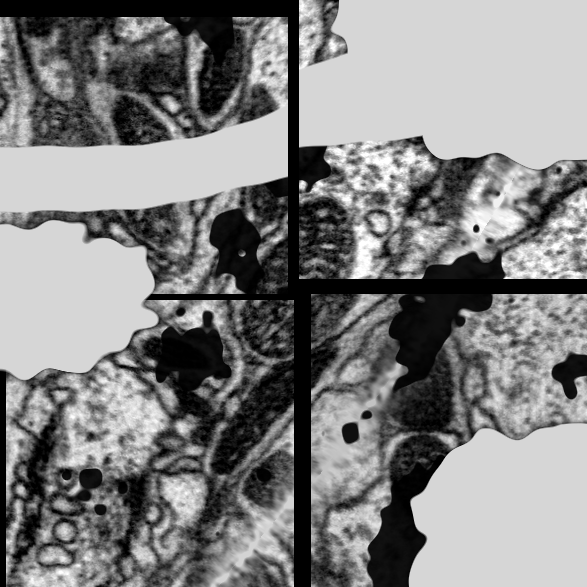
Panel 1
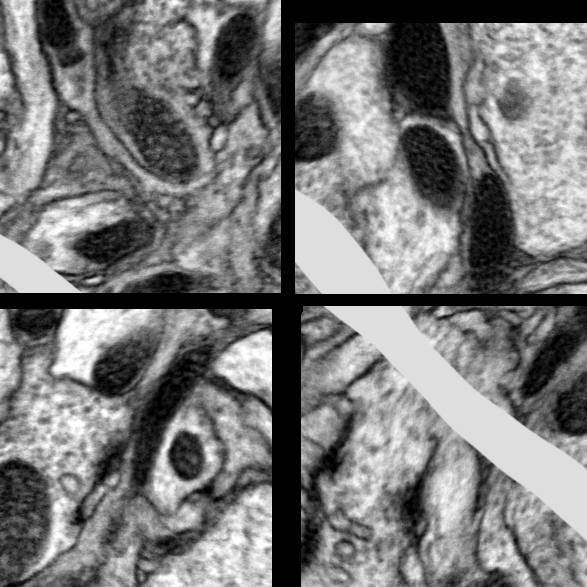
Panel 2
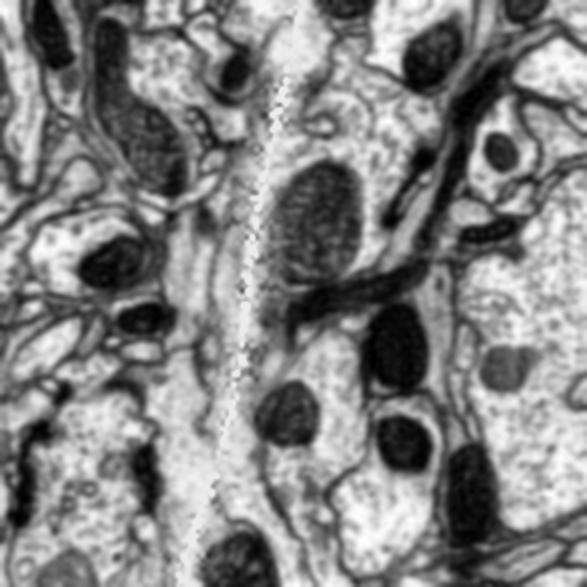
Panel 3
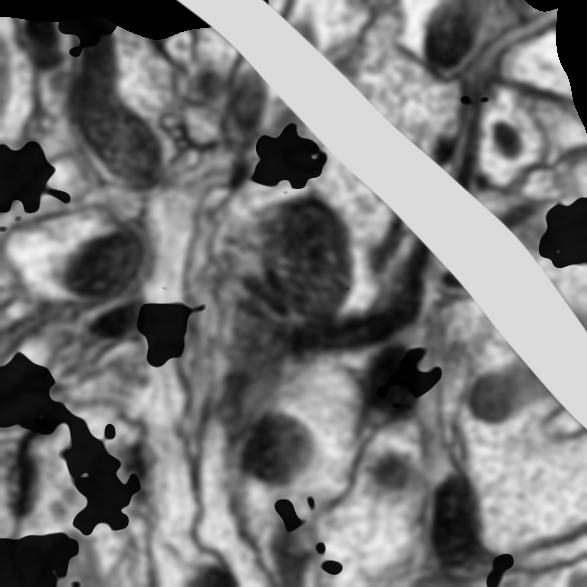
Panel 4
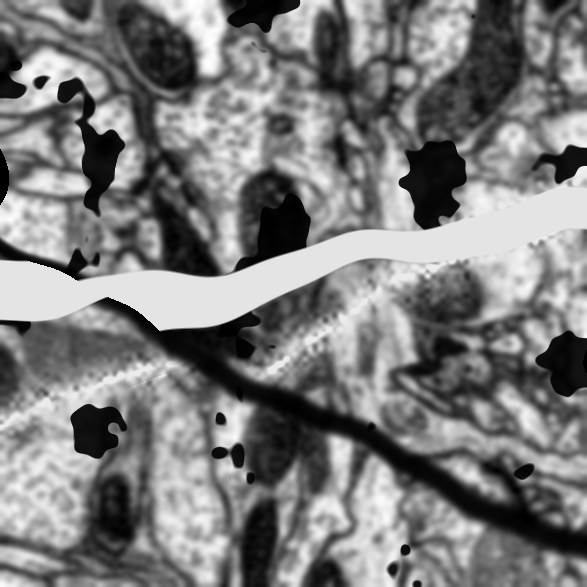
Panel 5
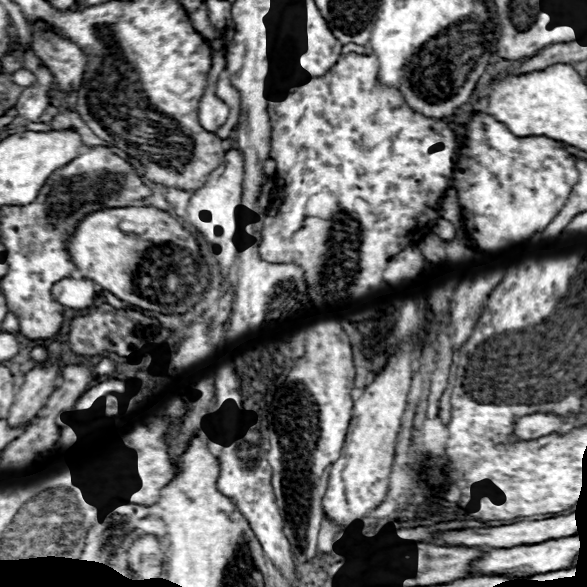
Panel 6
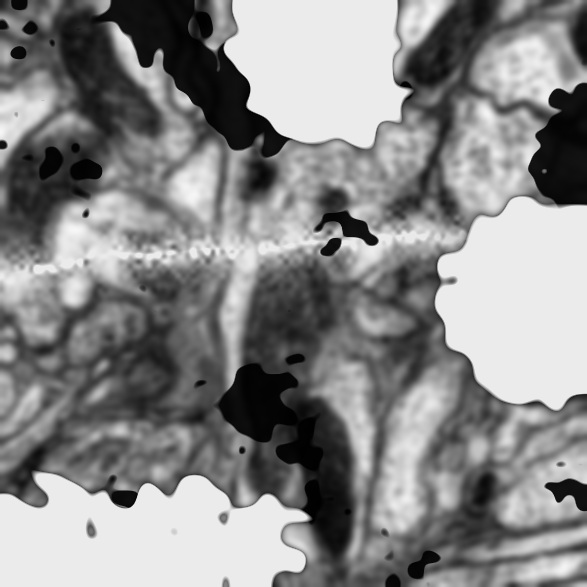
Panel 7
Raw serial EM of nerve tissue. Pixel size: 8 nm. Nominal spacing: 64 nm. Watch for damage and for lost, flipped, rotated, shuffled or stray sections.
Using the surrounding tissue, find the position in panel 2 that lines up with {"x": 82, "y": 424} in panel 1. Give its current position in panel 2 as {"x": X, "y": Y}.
{"x": 369, "y": 438}

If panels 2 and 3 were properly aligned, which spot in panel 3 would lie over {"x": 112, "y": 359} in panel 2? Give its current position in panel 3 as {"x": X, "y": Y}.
{"x": 421, "y": 56}

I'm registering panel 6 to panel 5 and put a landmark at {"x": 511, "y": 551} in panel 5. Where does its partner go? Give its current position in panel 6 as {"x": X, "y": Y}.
{"x": 42, "y": 511}

